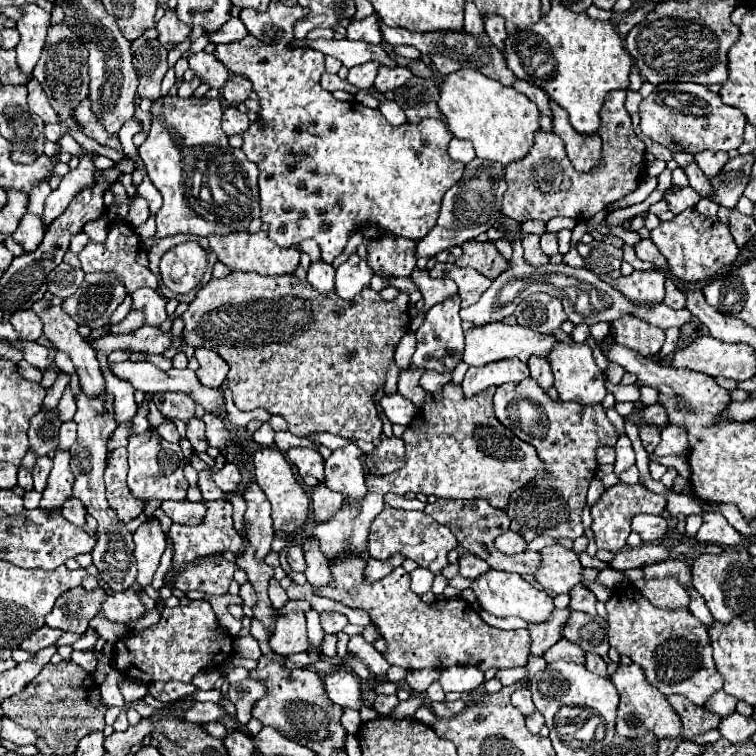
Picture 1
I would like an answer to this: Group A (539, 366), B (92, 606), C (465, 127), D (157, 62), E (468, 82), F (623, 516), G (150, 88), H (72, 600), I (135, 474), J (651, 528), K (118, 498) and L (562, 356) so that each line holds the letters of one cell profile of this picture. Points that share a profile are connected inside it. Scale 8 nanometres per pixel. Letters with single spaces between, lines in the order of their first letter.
A
B H
C E
D G
F
I
J
K
L

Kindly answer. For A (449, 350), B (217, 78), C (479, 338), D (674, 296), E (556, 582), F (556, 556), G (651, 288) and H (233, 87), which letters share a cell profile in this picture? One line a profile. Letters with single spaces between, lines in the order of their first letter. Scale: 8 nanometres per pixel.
A
B
C
D
E F
G
H

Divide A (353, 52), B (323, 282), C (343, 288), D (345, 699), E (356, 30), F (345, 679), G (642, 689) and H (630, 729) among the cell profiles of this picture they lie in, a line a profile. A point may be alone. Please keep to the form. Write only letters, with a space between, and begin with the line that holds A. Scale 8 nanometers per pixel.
A
B
C
D F
E
G H

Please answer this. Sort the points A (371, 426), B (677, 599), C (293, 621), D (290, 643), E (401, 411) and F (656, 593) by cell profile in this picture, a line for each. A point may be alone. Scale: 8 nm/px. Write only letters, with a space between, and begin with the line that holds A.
A
B F
C D
E

